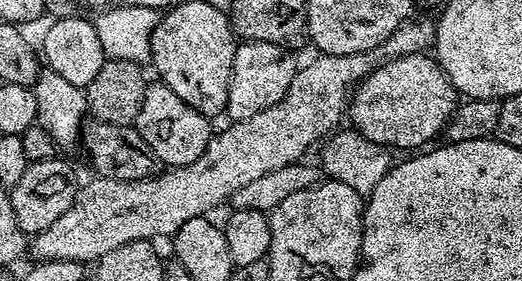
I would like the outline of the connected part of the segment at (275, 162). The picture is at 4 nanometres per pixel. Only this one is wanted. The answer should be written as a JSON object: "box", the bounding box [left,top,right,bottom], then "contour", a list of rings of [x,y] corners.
{"box":[32,16,436,263],"contour":[[[415,16],[406,21],[384,43],[380,43],[374,49],[352,55],[318,55],[315,61],[310,61],[306,66],[299,68],[292,79],[292,87],[272,107],[252,115],[252,119],[244,119],[227,124],[227,129],[222,134],[211,136],[208,147],[200,159],[196,159],[187,165],[175,165],[159,172],[153,177],[145,177],[139,181],[121,181],[120,179],[108,179],[97,175],[91,176],[87,185],[83,184],[74,197],[72,207],[52,223],[44,231],[33,234],[32,253],[34,249],[35,262],[39,261],[76,261],[79,263],[96,263],[108,251],[116,251],[116,247],[124,247],[124,243],[133,241],[153,242],[154,237],[173,238],[188,219],[196,219],[213,214],[217,205],[226,205],[240,187],[247,183],[253,183],[260,179],[260,175],[268,175],[268,171],[280,171],[280,167],[297,165],[302,157],[314,144],[317,146],[323,139],[330,137],[343,123],[348,113],[348,106],[352,100],[352,94],[363,79],[369,73],[376,71],[386,62],[403,57],[404,55],[416,55],[433,50],[436,25],[426,17]]]}

